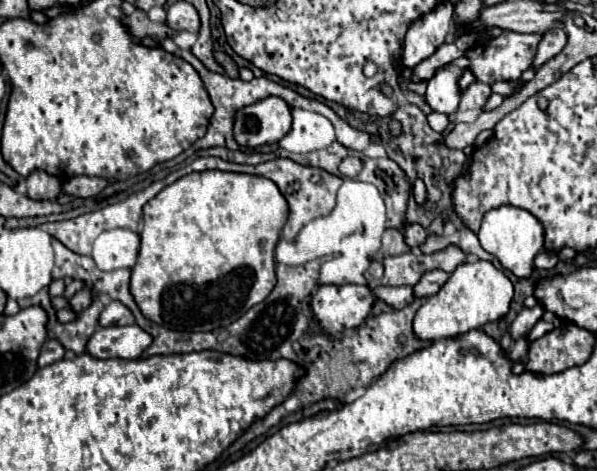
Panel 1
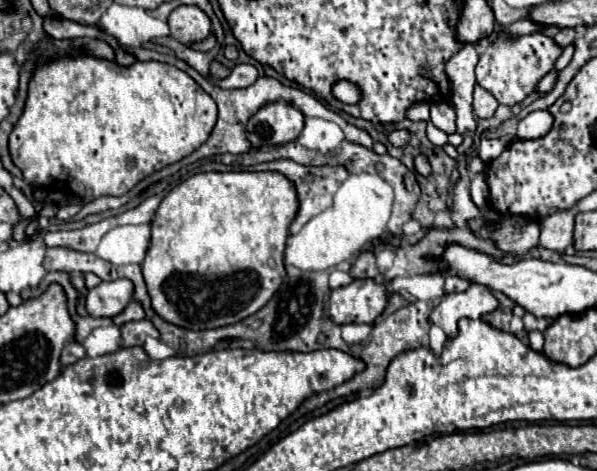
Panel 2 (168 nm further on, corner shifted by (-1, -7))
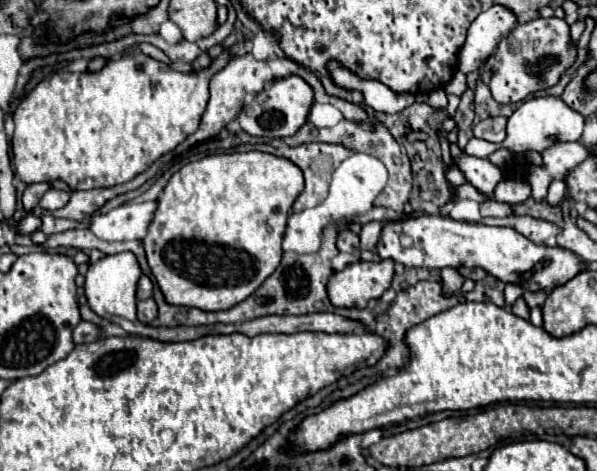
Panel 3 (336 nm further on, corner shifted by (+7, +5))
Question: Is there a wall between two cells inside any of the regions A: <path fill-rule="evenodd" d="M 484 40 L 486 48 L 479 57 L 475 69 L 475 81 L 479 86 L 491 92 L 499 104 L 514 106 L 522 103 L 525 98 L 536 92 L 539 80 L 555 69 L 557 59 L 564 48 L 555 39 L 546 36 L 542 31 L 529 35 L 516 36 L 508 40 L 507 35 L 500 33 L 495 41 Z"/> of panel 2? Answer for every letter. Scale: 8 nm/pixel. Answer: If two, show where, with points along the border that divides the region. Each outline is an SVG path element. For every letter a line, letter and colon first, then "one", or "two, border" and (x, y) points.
A: one

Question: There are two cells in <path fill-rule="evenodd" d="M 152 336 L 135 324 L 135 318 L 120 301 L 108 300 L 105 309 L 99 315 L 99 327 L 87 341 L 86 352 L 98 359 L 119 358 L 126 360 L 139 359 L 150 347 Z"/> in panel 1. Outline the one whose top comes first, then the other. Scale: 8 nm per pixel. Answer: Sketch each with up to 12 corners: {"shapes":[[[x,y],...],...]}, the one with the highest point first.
{"shapes":[[[106,301],[99,326],[135,324],[128,307],[120,301]],[[136,324],[97,327],[86,352],[139,359],[152,336]]]}

